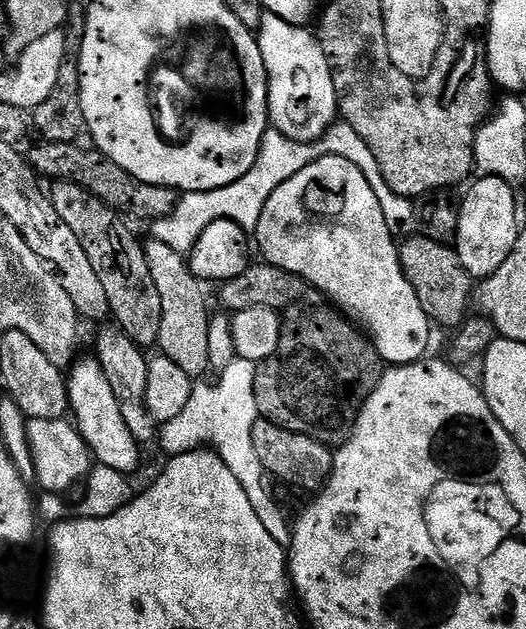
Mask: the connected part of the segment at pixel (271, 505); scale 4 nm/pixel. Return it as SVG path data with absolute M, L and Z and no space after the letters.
M237 356L229 368L218 371L216 378L219 379L212 386L207 380L196 381L191 388L189 404L181 408L179 415L167 418L164 426L162 423L157 442L158 445L171 446L172 455L187 454L190 450L203 447L214 450L221 460L225 460L229 472L237 476L241 488L245 488L245 496L249 496L249 504L253 504L269 536L287 548L291 544L292 523L289 518L287 522L282 508L271 499L267 491L268 479L264 477L265 471L257 457L257 448L253 448L253 424L260 421L255 395L255 367L256 363Z

